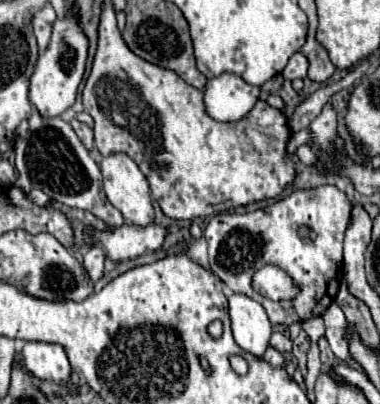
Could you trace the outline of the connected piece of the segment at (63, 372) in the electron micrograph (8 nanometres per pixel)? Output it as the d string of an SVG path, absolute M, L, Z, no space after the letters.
M26 343L20 353L26 371L36 379L66 379L72 371L64 347L54 343Z

